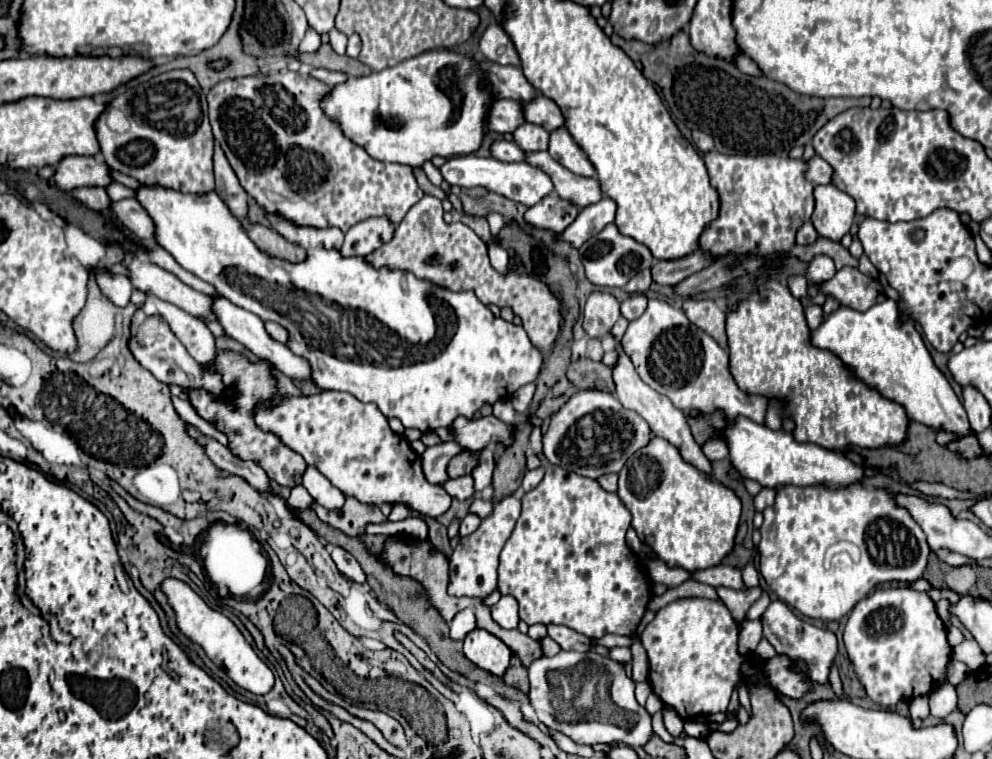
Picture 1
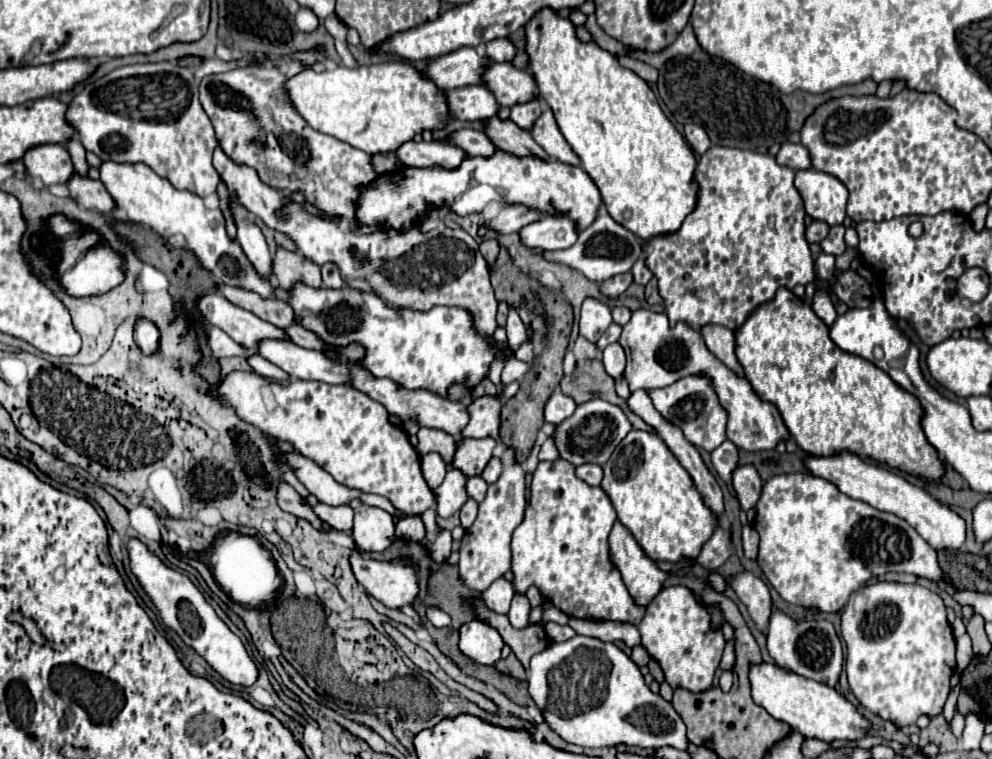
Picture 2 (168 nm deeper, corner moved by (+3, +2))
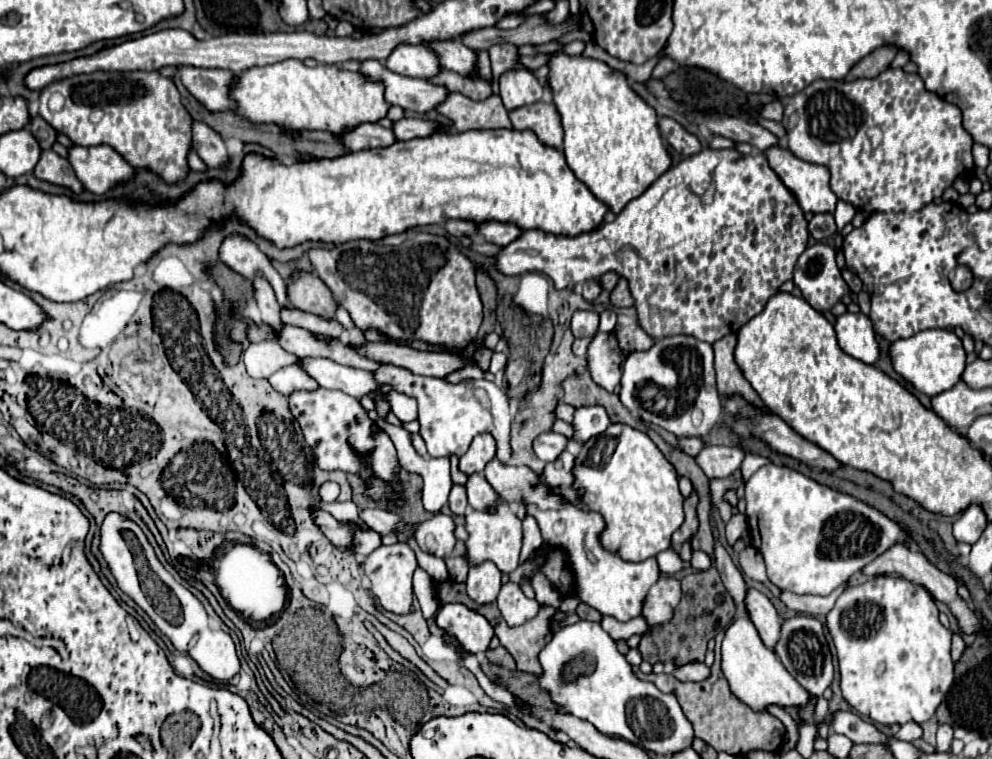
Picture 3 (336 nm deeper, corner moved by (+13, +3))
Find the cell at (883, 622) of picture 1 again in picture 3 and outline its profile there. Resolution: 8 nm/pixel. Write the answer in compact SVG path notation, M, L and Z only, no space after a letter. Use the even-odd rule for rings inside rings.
M886 575L848 587L826 615L826 625L838 651L842 695L860 715L866 715L880 725L904 725L908 721L924 723L934 717L954 679L954 665L950 659L952 635L938 621L938 607L924 587Z

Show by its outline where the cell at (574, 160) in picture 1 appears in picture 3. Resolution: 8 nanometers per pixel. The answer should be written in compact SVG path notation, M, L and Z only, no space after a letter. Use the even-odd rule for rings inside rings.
M538 101L526 107L514 109L510 111L510 121L516 131L534 131L540 143L562 149L562 127L554 105Z

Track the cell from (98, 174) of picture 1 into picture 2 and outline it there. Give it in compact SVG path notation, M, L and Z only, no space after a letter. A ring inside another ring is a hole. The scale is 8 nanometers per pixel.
M42 144L24 152L22 162L26 166L26 174L30 178L40 178L46 186L50 184L66 184L68 176L72 176L72 160L68 160L68 152L64 152L62 144Z

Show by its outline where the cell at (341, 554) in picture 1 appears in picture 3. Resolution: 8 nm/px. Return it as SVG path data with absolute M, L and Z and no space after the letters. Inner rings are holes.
M396 543L396 545L382 545L376 551L372 551L366 561L362 563L364 575L370 579L370 593L376 597L376 601L392 613L408 613L414 601L412 595L412 575L418 567L414 551L406 543Z

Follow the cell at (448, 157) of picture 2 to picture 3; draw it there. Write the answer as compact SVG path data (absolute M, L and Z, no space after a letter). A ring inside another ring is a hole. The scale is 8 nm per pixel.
M364 123L364 125L356 127L352 133L346 133L344 137L340 137L340 139L350 151L390 147L390 143L396 143L394 133L386 127L382 127L380 123Z

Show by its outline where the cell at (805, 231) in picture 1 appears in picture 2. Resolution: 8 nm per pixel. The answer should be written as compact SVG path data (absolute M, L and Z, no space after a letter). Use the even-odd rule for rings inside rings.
M814 220L808 228L806 228L806 240L812 244L812 242L822 242L826 236L828 236L828 230L830 226L826 222L820 222L820 220Z

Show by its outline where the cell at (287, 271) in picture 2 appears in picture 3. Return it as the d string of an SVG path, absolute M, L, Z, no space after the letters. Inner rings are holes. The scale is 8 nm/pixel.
M296 271L286 285L290 305L320 317L330 317L336 311L336 301L324 281L308 271Z

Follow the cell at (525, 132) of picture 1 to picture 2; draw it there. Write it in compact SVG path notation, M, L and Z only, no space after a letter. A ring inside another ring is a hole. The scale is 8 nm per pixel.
M530 100L524 104L514 104L510 118L520 124L520 128L532 128L532 120L536 120L536 116L540 116L542 112L542 102L540 100Z

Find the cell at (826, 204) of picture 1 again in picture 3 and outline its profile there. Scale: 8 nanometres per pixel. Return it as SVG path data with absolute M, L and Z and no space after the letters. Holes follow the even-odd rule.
M772 147L766 151L766 157L768 157L770 167L782 179L782 183L792 191L792 195L796 197L796 201L804 213L814 213L814 215L816 213L834 213L838 199L836 199L834 191L830 189L830 173L826 167L806 163L806 161L794 157L786 147Z

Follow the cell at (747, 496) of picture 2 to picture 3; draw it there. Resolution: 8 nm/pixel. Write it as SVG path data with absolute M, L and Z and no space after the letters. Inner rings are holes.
M710 445L702 449L696 457L696 463L706 473L708 479L726 479L726 475L734 475L744 461L744 451L736 447L716 447Z

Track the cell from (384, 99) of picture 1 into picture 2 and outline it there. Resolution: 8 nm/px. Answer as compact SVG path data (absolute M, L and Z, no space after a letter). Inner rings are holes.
M390 60L380 62L372 66L360 66L360 68L346 68L336 66L324 72L314 72L312 68L306 68L298 72L296 76L288 78L284 82L286 94L290 98L290 104L294 110L318 132L330 134L342 142L352 144L354 148L364 150L366 154L376 152L394 152L400 144L414 138L414 134L420 134L422 130L436 130L442 128L448 118L448 106L444 104L442 90L436 88L430 80L426 80L416 68L410 64L404 64L402 60Z

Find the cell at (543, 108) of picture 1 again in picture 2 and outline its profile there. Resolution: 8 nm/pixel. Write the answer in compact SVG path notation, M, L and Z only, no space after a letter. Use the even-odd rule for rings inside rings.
M490 62L484 68L482 84L494 94L500 106L512 108L520 100L528 100L536 88L534 78L526 70L514 68L510 62Z

